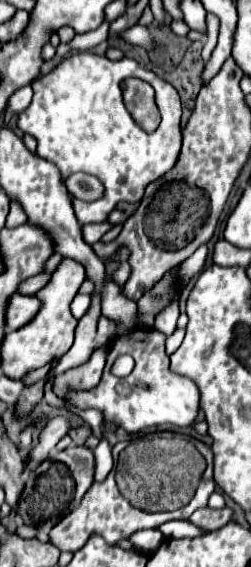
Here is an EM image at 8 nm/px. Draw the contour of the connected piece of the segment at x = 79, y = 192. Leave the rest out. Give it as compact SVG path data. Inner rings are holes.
M83 172L73 174L67 180L67 190L81 200L97 200L103 196L103 184L95 176L89 176Z

